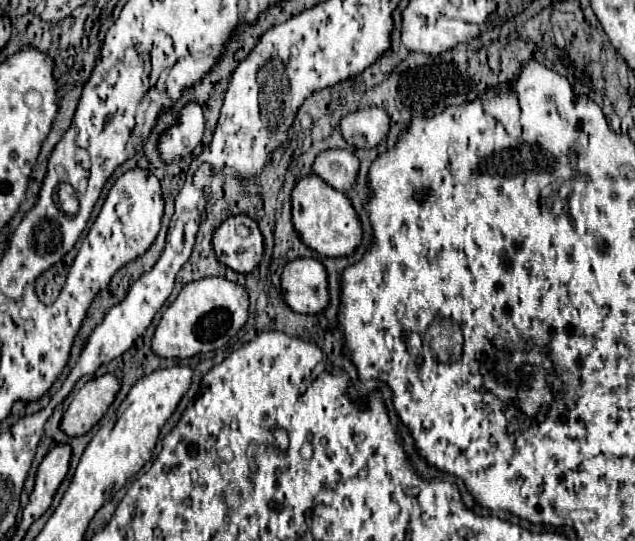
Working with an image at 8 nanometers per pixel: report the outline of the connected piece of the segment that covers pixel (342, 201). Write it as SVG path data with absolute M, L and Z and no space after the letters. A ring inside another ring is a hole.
M316 175L302 177L294 185L290 195L290 215L292 215L292 227L298 233L300 241L308 249L324 257L348 257L360 245L362 227L350 199L344 197L344 193L326 185Z

